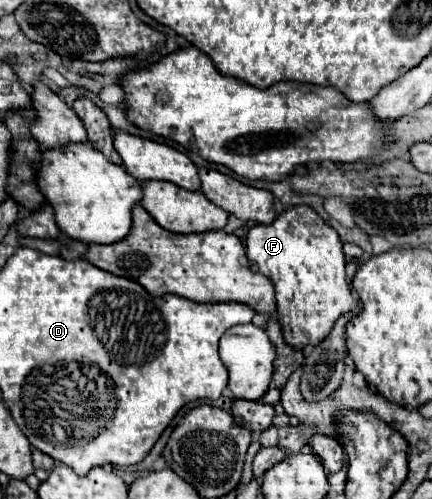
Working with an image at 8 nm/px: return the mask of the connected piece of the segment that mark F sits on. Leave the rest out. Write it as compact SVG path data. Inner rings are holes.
M297 205L281 215L275 217L273 223L269 225L253 225L251 231L247 233L247 259L251 271L263 273L265 277L271 279L275 285L275 297L277 297L277 317L283 325L283 337L289 345L295 345L297 349L303 349L307 345L319 345L329 331L333 329L335 321L349 311L359 311L359 303L353 297L347 275L345 275L345 257L343 257L343 243L337 235L337 231L327 225L313 207L309 205Z

